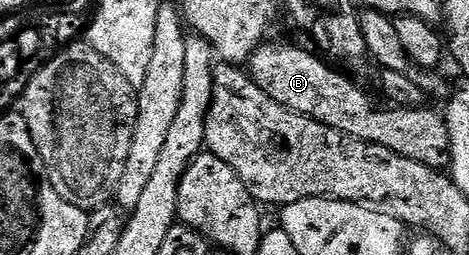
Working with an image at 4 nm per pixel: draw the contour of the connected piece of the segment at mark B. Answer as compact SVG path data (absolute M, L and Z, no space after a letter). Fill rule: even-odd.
M262 43L260 48L254 50L253 56L247 62L247 71L253 77L253 81L275 102L279 102L284 108L291 109L292 112L298 112L300 116L310 116L313 120L318 120L320 124L326 124L336 132L343 133L344 136L350 136L368 144L387 146L387 150L395 150L395 154L403 154L403 158L423 162L423 166L428 168L445 170L450 167L449 126L440 111L432 112L429 106L420 108L384 106L385 108L377 109L376 102L355 81L348 80L343 73L336 72L333 68L328 68L333 66L326 63L320 55L312 51L309 53L305 48L296 48L293 44L269 43Z

